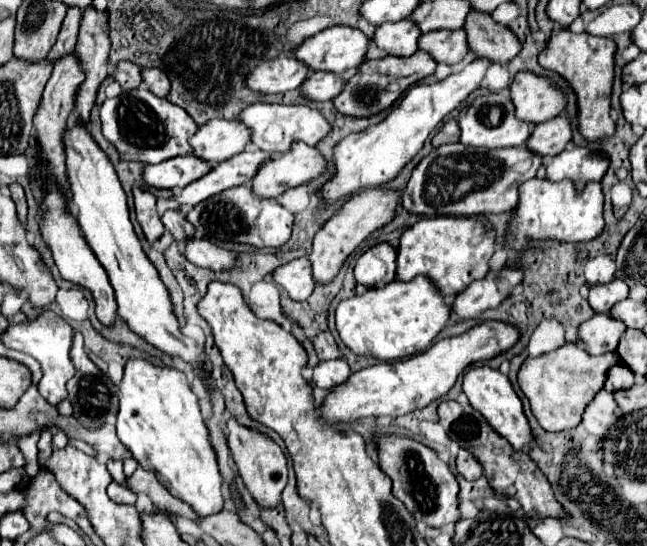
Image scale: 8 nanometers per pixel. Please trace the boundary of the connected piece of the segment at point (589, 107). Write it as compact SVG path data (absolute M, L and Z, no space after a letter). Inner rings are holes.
M555 25L553 35L547 41L547 47L541 57L541 67L559 73L573 89L577 97L579 133L589 143L595 143L601 137L611 137L615 133L615 123L609 115L609 99L611 99L611 83L613 83L613 53L615 53L613 39L593 37L589 33L575 35Z

